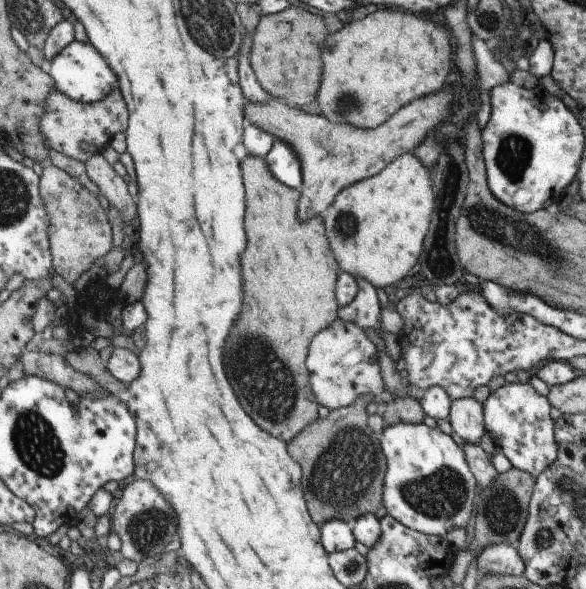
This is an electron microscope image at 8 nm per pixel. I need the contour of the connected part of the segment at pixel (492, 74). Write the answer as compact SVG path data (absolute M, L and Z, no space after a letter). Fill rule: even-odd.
M476 35L472 36L472 52L474 54L474 58L476 60L476 68L477 75L480 77L479 80L479 91L480 91L480 109L477 113L477 125L480 130L483 132L487 122L489 121L490 113L491 113L491 105L489 102L489 93L491 89L499 84L504 84L510 81L510 73L506 71L503 65L496 61L496 57L492 52L491 47L480 37L476 37Z

